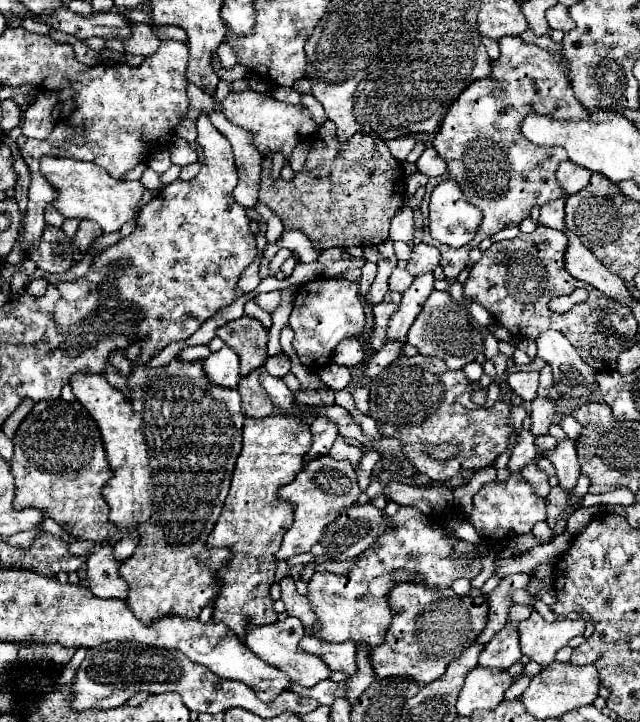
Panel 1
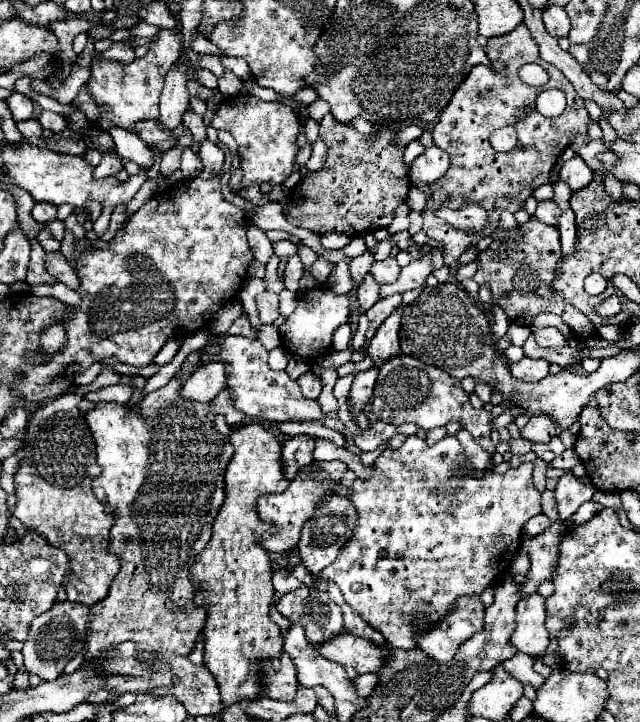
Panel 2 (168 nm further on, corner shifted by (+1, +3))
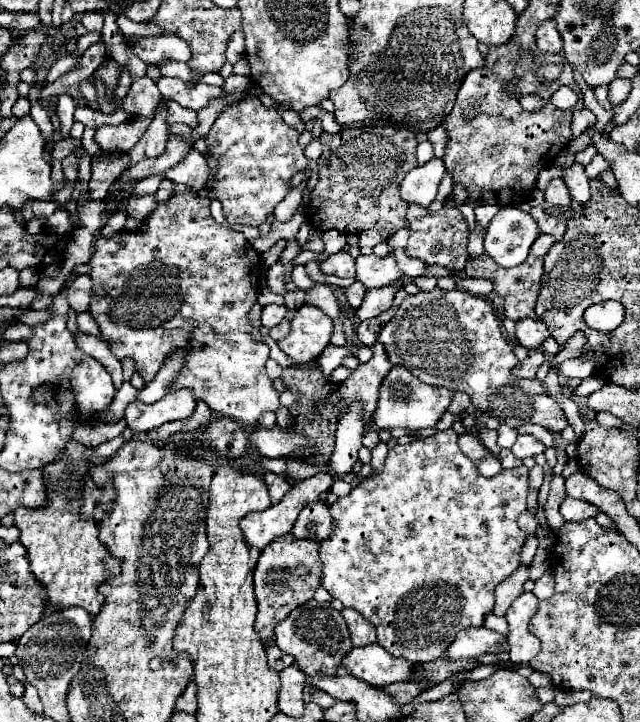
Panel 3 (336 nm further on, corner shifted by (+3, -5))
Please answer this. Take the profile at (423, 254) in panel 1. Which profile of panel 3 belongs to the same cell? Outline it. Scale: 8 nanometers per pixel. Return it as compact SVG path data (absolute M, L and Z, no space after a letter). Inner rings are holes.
M404 275L400 279L396 279L392 285L386 285L386 287L378 287L378 289L368 289L366 291L366 297L364 297L364 305L360 305L360 309L356 311L358 319L364 321L364 319L372 319L376 315L380 315L382 311L386 311L394 297L396 297L396 291L398 289L404 289L406 283L414 283L412 277Z

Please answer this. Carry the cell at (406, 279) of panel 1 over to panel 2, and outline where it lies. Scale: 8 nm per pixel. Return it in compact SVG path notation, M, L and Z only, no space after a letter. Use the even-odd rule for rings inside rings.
M390 255L384 261L374 261L374 267L370 267L370 275L374 277L374 281L382 283L392 283L398 279L400 275L400 267L396 263L396 259Z

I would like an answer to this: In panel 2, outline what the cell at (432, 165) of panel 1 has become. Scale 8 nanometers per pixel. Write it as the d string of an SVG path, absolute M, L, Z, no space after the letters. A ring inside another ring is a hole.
M430 147L412 163L408 177L410 177L412 183L430 185L430 183L438 181L446 173L448 165L450 165L448 153L442 151L440 147Z

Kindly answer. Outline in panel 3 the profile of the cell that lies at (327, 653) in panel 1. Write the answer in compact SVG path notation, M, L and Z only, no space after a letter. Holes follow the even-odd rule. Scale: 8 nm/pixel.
M378 643L366 647L354 647L342 659L342 667L356 679L362 679L374 687L390 685L396 681L408 681L412 671L410 661L390 655Z

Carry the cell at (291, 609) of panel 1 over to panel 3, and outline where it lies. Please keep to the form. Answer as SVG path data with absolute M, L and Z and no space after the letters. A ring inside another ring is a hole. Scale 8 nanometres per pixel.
M314 599L292 609L290 615L282 623L276 625L274 633L276 633L276 645L284 653L294 655L298 667L304 673L334 675L340 667L342 657L352 649L348 627L344 625L340 611L336 611L330 603L318 603Z

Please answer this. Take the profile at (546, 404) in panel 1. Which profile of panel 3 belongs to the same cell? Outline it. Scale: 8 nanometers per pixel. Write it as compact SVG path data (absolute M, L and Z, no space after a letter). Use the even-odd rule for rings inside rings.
M518 435L514 447L512 447L512 453L518 457L518 459L524 459L524 457L534 457L534 455L540 455L546 451L546 445L540 443L534 435Z

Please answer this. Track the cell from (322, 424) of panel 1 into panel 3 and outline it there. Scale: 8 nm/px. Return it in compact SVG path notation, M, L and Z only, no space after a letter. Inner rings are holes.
M266 471L266 473L264 473L264 483L268 485L268 491L270 491L272 503L280 501L280 499L284 497L284 493L292 487L292 481L288 481L288 477L276 475L276 473L272 473L272 471Z

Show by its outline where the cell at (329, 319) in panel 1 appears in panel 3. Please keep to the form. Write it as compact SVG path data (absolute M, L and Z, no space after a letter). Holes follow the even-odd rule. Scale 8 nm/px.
M302 305L292 317L290 335L278 341L278 347L290 357L292 363L316 361L330 343L332 329L332 317L314 305Z

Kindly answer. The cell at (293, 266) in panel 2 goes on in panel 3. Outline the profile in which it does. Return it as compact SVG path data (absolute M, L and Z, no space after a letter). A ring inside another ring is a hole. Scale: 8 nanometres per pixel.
M300 289L288 291L288 293L284 295L284 299L286 299L286 307L288 307L288 309L298 309L298 307L304 303L304 291L300 291Z

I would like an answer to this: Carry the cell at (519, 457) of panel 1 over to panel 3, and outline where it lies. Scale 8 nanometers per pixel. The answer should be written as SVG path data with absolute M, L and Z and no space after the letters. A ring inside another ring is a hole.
M502 449L500 451L500 463L504 469L514 469L514 467L520 467L522 461L518 457L514 457L514 453L510 449Z

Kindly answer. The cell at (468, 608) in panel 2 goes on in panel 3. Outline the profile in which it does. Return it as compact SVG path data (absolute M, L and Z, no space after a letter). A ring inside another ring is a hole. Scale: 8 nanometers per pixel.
M464 627L446 649L448 659L474 659L480 653L508 651L504 635L486 627Z

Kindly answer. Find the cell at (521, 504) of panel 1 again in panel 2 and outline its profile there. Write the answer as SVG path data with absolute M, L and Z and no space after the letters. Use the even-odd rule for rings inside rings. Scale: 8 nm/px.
M410 435L402 447L398 449L386 449L376 461L374 461L374 477L370 477L370 481L354 481L352 483L352 493L348 495L348 499L354 503L356 513L358 513L358 521L356 521L356 529L352 533L352 539L342 547L342 551L338 553L336 561L330 563L328 567L322 569L322 573L318 573L320 579L324 581L332 581L338 585L338 589L344 595L344 601L374 629L378 629L386 643L394 649L414 649L416 647L416 635L428 633L438 621L442 621L442 617L446 617L448 611L454 609L456 601L460 597L466 595L480 595L482 591L486 591L488 587L494 587L494 583L498 583L510 567L512 557L518 553L520 549L520 541L522 541L522 527L524 523L540 513L540 493L534 489L532 485L532 463L522 463L520 467L508 467L504 473L484 473L482 477L474 477L472 471L468 467L464 467L466 455L464 449L460 445L460 441L456 439L456 435L446 435L442 441L438 441L436 445L426 445L426 441L418 435Z

